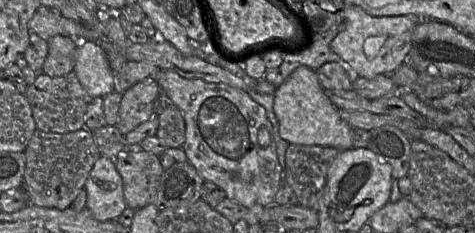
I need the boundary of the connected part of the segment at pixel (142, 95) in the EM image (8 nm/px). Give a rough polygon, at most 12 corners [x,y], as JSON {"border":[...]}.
{"border":[[152,78],[122,94],[116,128],[123,136],[157,116]]}

